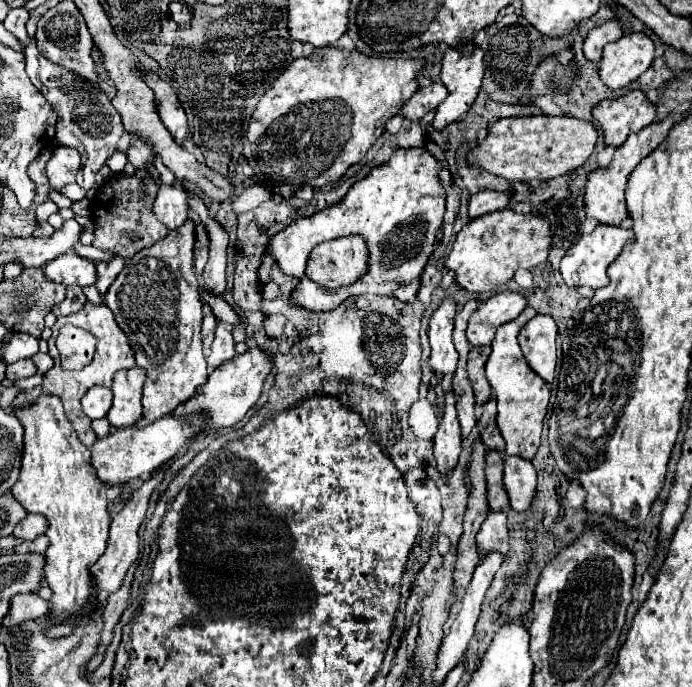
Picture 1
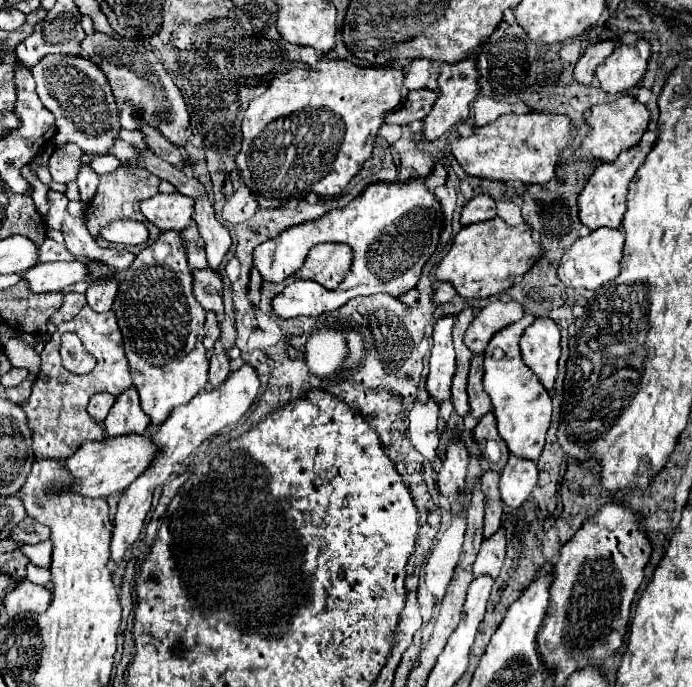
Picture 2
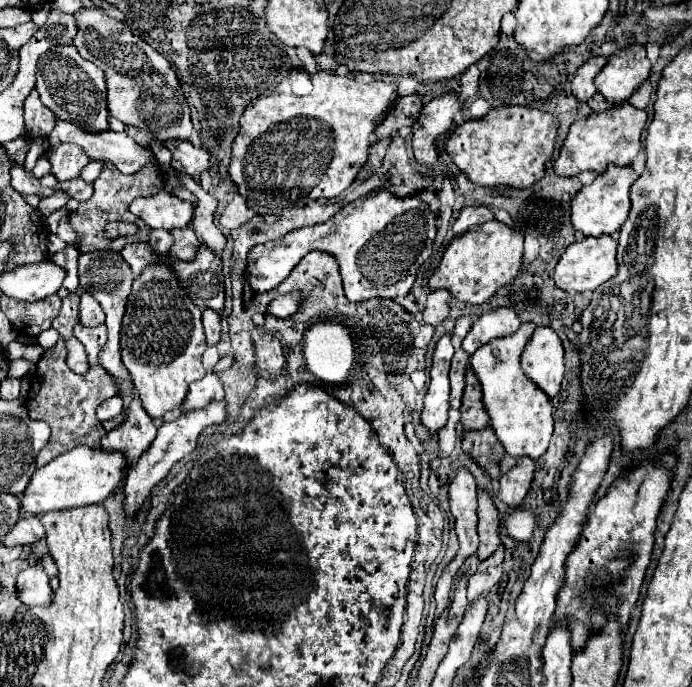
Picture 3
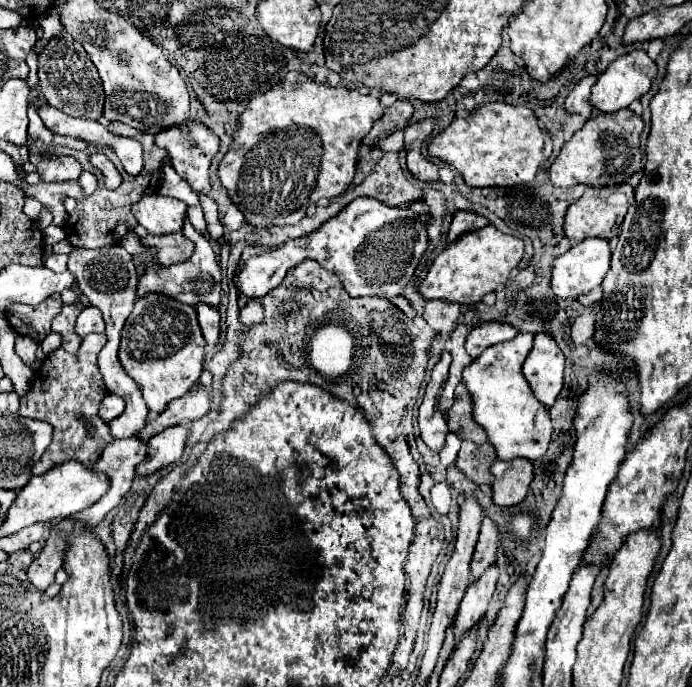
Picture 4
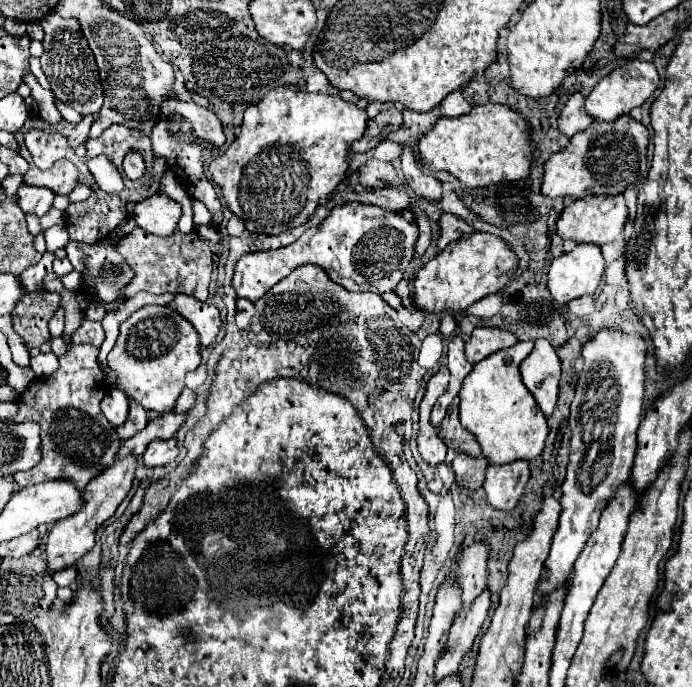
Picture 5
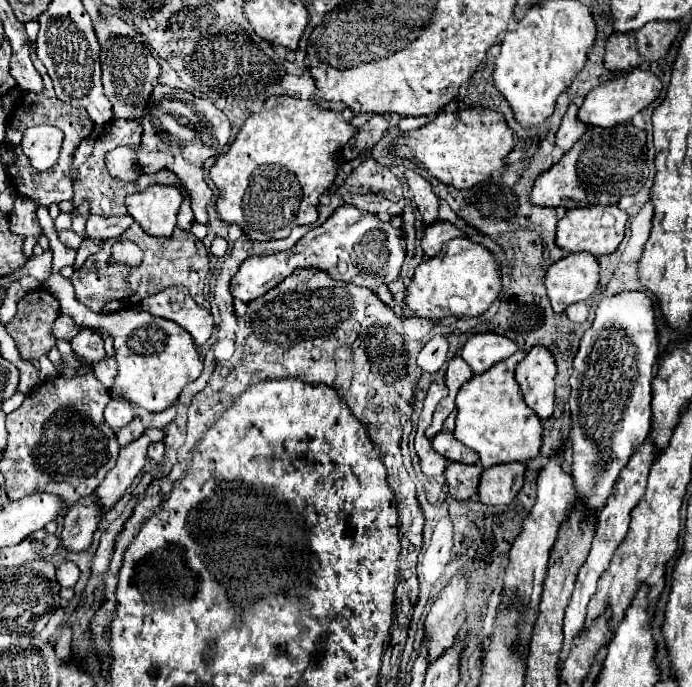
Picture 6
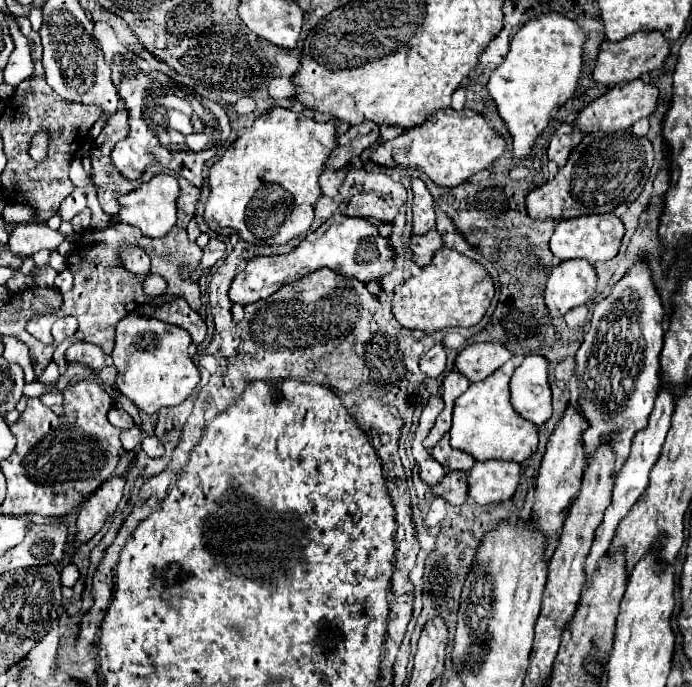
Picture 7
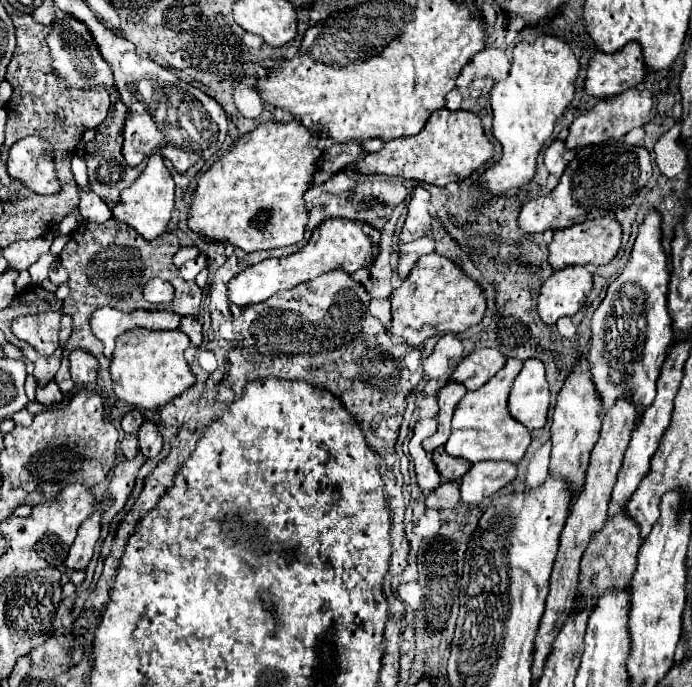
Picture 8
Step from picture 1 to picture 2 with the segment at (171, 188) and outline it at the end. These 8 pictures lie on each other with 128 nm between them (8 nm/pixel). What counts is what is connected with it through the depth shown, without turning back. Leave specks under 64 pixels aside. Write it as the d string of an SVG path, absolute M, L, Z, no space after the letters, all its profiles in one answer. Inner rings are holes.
M122 128L119 132L119 138L129 144L132 144L135 147L135 149L141 154L145 150L147 150L147 146L144 143L142 133L138 130L129 131ZM156 194L142 202L142 214L160 230L184 230L190 224L194 200L184 194Z

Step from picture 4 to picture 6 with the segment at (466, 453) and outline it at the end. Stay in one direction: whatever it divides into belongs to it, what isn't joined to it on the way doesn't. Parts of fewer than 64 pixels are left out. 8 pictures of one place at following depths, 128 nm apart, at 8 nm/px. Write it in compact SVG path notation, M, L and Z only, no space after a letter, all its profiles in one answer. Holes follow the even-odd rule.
M448 464L444 476L448 484L448 492L456 500L466 500L476 494L476 484L480 482L480 464Z

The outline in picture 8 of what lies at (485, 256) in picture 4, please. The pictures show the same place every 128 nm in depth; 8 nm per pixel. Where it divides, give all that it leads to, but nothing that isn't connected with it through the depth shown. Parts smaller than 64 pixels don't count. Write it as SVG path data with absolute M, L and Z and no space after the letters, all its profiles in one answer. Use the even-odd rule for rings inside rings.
M440 254L422 256L400 288L390 294L392 328L390 334L402 336L406 344L420 346L438 332L464 332L480 324L486 312L486 294L456 262Z

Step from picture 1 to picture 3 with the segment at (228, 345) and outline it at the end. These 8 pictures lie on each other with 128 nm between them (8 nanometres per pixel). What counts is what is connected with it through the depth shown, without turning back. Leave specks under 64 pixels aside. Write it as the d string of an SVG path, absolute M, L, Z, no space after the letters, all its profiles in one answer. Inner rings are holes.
M212 370L206 372L206 376L198 382L190 384L190 392L184 400L182 412L186 412L188 408L204 408L210 400L222 400L224 398L224 388L220 384L220 376Z

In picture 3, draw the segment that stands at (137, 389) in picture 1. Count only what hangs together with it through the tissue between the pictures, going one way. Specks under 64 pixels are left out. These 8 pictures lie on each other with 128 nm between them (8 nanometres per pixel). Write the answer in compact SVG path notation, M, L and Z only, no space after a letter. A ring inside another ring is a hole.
M136 396L132 404L122 412L124 420L102 438L104 450L120 450L126 454L128 464L132 464L154 440L156 424L144 412L140 398Z

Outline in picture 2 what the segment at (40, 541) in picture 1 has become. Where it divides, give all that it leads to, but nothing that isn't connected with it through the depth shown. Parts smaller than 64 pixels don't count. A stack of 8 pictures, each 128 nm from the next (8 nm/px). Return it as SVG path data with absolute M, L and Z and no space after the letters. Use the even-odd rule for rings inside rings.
M44 540L40 544L22 544L20 552L28 556L28 560L34 566L48 568L50 566L50 552L52 552L52 540Z

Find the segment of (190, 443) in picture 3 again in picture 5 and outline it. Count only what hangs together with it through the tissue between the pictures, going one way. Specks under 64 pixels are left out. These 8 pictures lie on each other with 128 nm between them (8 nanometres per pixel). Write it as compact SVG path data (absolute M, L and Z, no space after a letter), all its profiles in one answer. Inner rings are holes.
M176 438L172 440L152 440L152 444L148 444L142 462L146 466L164 466L174 462L174 458L178 456L178 442Z

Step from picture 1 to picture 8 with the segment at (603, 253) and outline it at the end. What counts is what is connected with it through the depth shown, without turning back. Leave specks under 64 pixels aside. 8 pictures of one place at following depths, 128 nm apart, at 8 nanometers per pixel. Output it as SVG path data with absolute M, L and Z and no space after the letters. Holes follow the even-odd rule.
M586 266L556 270L540 288L538 312L544 324L556 324L562 316L576 314L592 290L592 274Z

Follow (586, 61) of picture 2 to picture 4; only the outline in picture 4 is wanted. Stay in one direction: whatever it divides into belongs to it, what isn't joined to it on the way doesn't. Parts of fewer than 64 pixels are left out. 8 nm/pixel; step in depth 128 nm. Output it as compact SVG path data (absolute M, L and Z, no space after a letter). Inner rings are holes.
M598 74L584 76L584 78L574 86L574 90L568 94L568 98L566 98L564 104L566 104L566 110L568 110L570 114L580 114L580 116L584 116L586 120L590 118L592 106L590 106L588 96L590 96L590 88L592 88L592 84L596 82L596 78L598 78Z

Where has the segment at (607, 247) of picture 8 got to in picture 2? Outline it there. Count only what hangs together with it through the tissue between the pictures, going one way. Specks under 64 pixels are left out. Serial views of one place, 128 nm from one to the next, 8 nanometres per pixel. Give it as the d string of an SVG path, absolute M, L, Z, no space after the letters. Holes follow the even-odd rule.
M636 144L636 148L628 148L628 152L620 152L620 156L612 164L596 166L594 174L590 176L590 180L586 182L586 188L582 190L582 194L578 198L580 220L582 220L584 226L588 226L590 230L596 230L596 228L602 228L602 226L618 228L622 224L622 218L624 218L624 212L626 212L628 184L634 178L636 170L642 166L648 150L650 148Z

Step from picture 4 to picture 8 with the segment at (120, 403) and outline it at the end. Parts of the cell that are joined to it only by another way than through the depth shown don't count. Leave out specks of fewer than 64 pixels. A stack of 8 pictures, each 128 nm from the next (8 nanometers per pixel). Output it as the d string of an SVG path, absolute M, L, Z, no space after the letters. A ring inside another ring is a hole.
M132 410L132 412L124 414L124 418L122 418L122 430L124 432L138 432L142 422L144 422L142 414L138 410Z

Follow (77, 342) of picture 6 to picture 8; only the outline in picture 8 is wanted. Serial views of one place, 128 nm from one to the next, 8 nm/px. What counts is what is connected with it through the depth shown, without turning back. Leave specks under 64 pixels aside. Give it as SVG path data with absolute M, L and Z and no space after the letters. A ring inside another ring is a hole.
M72 350L70 356L70 374L72 374L72 380L82 386L82 384L92 384L96 382L96 376L98 376L98 360L90 354L90 352L84 352L84 350Z

